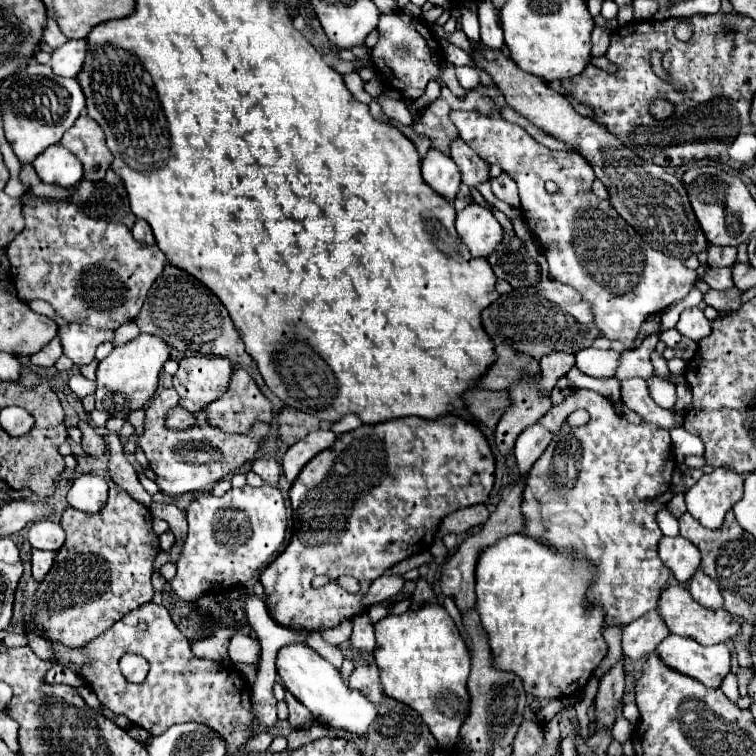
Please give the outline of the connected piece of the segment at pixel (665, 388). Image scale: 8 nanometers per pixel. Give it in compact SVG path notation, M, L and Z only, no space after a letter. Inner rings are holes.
M646 378L648 382L648 390L650 390L650 396L652 400L662 406L662 408L674 408L674 402L676 402L676 390L672 386L672 382L666 382L662 378Z

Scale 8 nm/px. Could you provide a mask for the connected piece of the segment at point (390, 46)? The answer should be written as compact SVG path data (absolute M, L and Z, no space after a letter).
M394 12L394 14L380 14L378 22L380 40L372 50L372 62L376 70L386 78L386 82L392 88L398 88L406 100L416 100L424 94L424 88L428 80L438 78L438 62L442 62L442 48L436 34L430 26L422 24L420 18L410 16L406 12Z

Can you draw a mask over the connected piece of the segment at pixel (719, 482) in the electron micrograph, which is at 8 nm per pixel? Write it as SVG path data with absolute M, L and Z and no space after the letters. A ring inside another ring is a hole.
M716 468L686 490L688 512L706 528L718 528L724 514L742 498L742 474L726 468Z

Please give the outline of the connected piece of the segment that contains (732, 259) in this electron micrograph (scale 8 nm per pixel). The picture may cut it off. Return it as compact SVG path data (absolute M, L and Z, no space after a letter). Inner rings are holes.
M708 246L708 266L734 266L736 264L736 246Z

